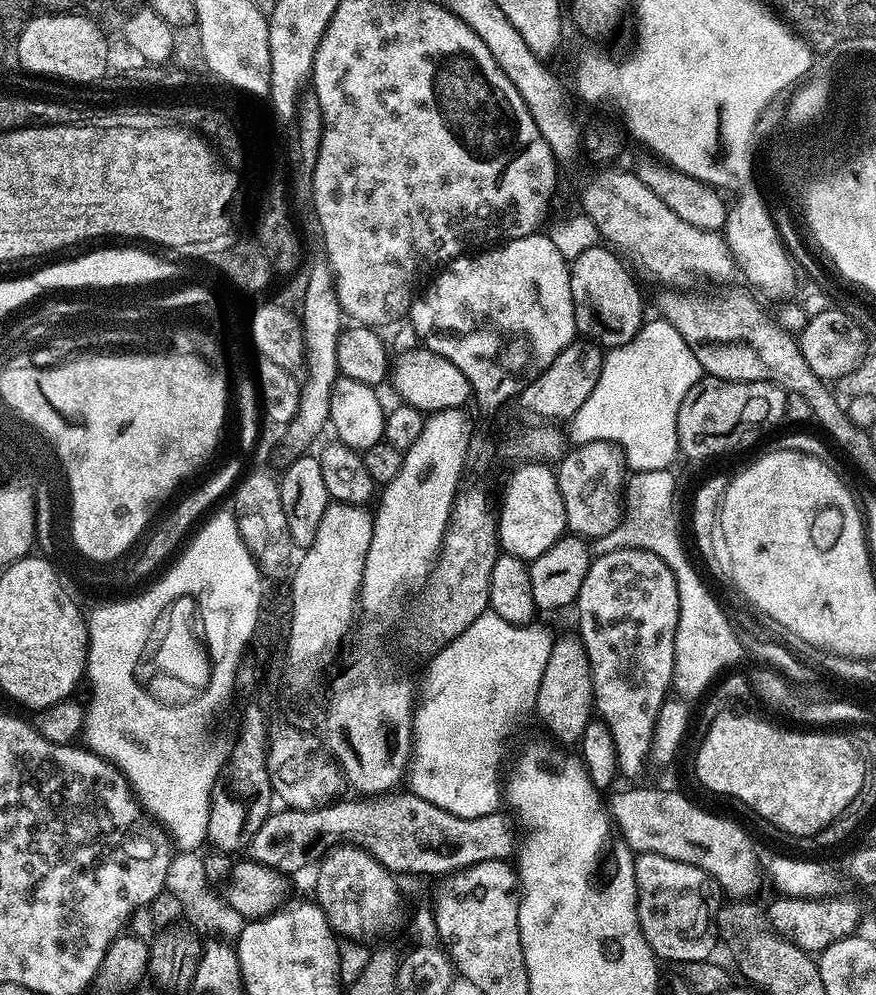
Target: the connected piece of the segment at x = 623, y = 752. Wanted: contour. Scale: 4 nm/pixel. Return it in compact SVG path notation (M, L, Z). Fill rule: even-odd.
M614 548L599 553L601 556L591 561L588 565L588 573L582 582L582 590L578 594L574 608L580 611L580 629L578 635L584 643L586 654L590 658L590 670L592 671L592 685L594 686L594 708L604 724L610 726L610 734L614 737L614 750L618 754L619 775L636 776L644 766L644 760L649 757L652 745L652 734L658 710L664 705L666 697L672 688L672 671L674 670L674 638L678 626L678 586L670 566L662 562L653 552L647 552L641 548Z

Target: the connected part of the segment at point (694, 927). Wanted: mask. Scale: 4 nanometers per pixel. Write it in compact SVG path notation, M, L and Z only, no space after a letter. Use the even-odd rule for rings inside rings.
M641 852L635 862L636 912L652 952L661 961L673 960L677 965L709 959L713 955L711 940L718 897L710 877L698 866L666 858L657 852ZM710 930L712 936L708 933Z

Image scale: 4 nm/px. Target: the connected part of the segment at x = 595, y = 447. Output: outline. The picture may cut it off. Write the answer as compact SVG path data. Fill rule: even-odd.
M590 441L577 445L560 457L555 473L558 490L562 494L562 506L566 506L569 533L581 538L599 538L621 527L626 463L624 451L619 445L614 441Z

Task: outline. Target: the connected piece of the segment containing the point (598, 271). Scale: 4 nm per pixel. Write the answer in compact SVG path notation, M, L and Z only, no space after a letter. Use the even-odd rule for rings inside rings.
M595 246L578 254L571 261L569 278L577 333L609 350L630 343L644 324L646 314L644 300L627 266L611 252L611 247L604 247Z

